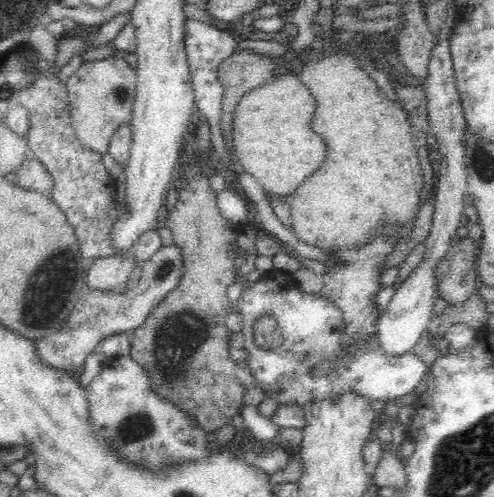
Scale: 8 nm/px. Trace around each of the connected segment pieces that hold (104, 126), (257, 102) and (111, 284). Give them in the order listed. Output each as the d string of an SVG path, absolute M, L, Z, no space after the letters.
M120 56L92 62L82 62L66 82L70 105L71 125L82 146L107 153L110 140L122 124L131 122L137 94L137 73Z
M280 70L266 82L244 96L236 104L233 116L234 159L239 170L254 176L266 193L288 197L322 166L326 160L326 144L312 130L316 102L309 88L298 80L298 72Z
M130 255L110 256L94 260L88 272L89 290L120 290L128 282L135 268Z

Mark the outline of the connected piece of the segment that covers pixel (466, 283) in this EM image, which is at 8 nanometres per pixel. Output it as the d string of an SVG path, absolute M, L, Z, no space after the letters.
M455 238L436 270L437 297L447 305L464 305L478 290L478 245L472 238Z

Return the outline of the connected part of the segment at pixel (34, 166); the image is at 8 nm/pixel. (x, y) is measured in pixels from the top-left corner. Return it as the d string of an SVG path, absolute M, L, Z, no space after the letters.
M31 152L26 154L26 160L22 162L22 166L18 166L15 173L18 186L26 190L35 190L47 197L51 193L53 187L52 175Z

